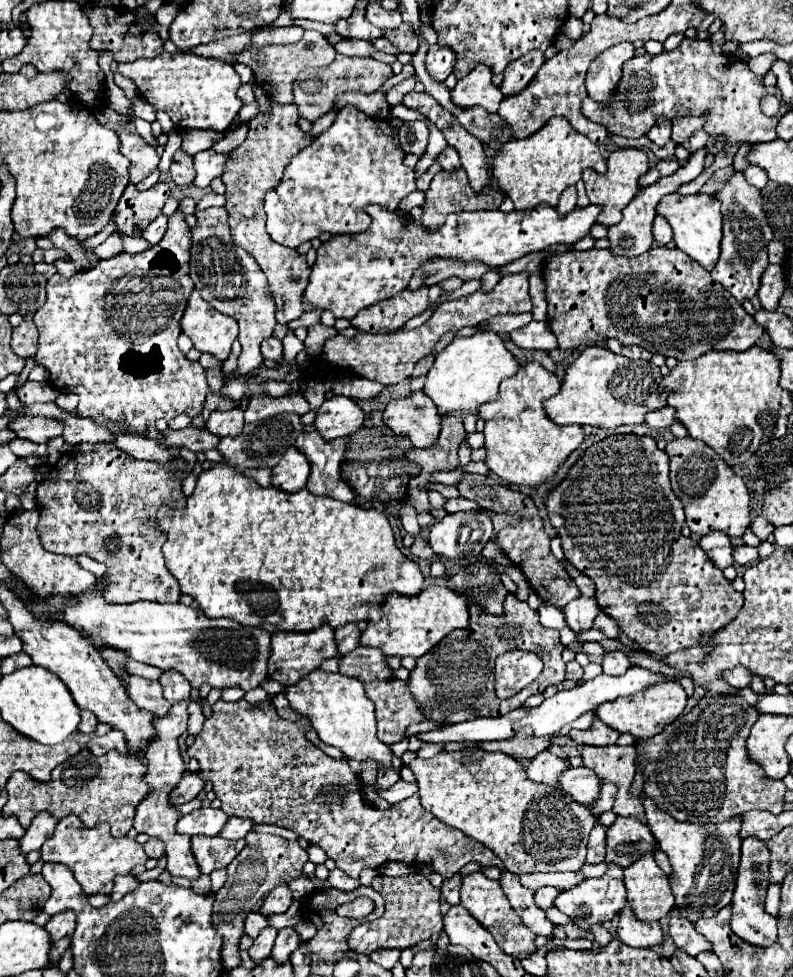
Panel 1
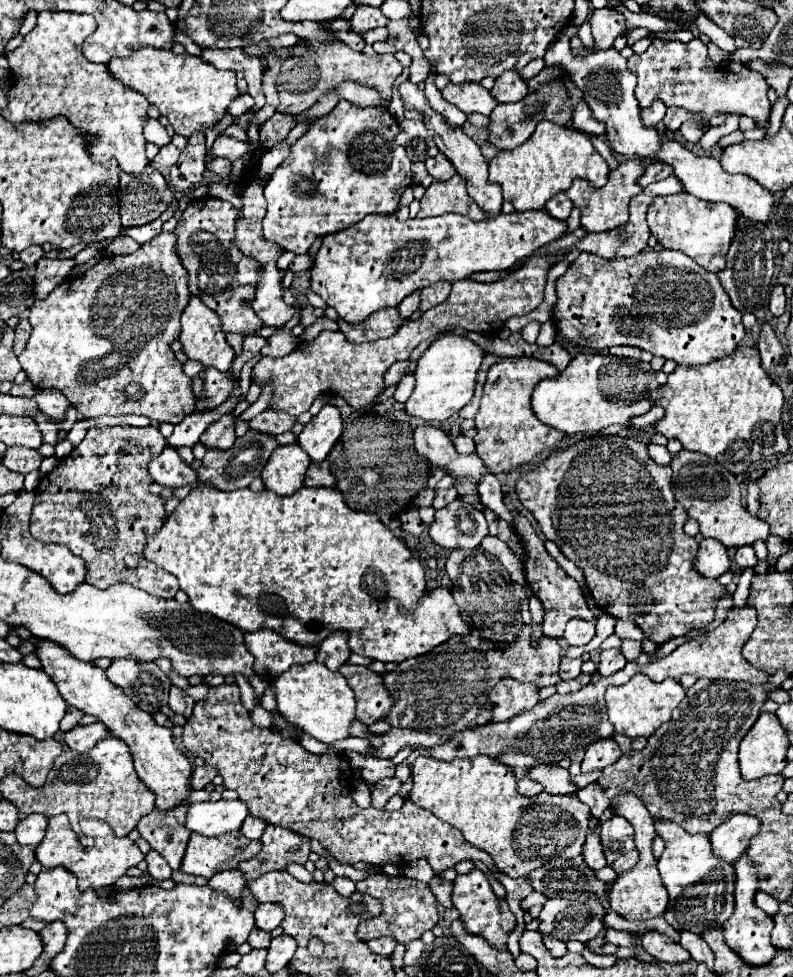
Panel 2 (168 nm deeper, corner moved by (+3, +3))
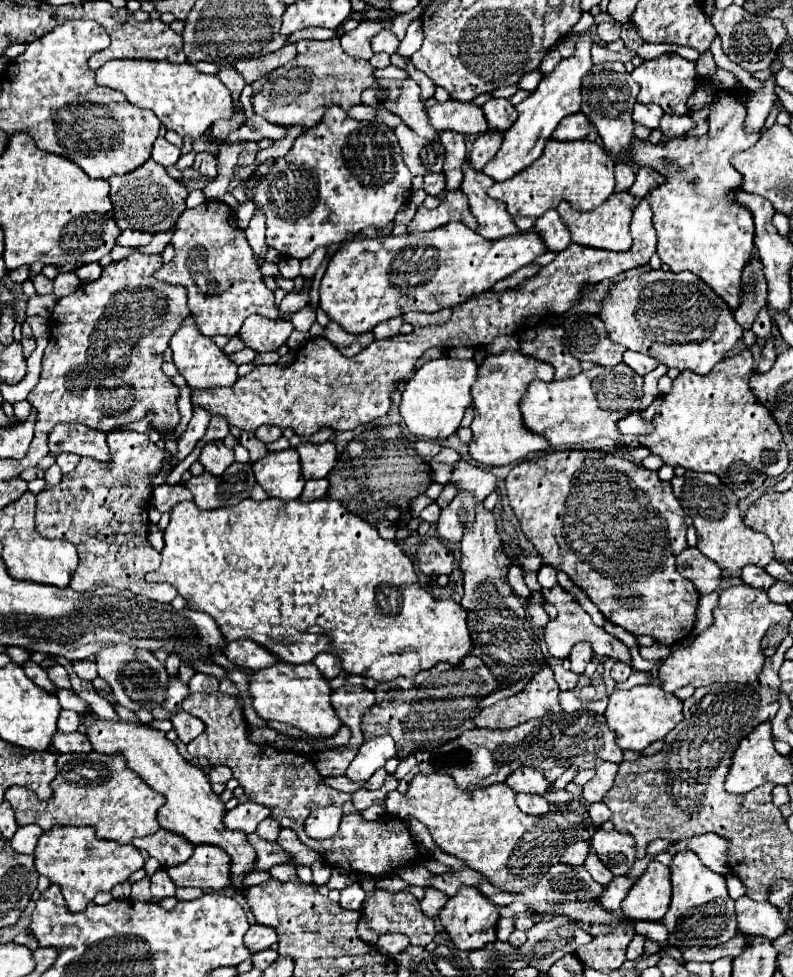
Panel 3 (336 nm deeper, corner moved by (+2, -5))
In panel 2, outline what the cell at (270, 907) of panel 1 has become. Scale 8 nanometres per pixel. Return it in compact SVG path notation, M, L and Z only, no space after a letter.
M264 902L264 904L258 904L254 918L256 918L258 928L274 930L284 920L284 910L280 910L280 906L276 906L276 902Z

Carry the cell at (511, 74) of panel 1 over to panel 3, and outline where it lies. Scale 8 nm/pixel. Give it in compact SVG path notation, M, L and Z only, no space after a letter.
M491 98L483 104L481 110L489 124L489 132L505 132L517 120L517 110L507 98Z

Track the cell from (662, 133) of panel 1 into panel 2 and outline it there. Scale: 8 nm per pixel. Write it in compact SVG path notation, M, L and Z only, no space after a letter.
M652 102L652 106L648 106L648 108L644 108L642 110L642 122L644 122L644 126L658 126L660 122L662 122L662 118L664 118L664 112L666 112L666 106L664 106L664 102Z

